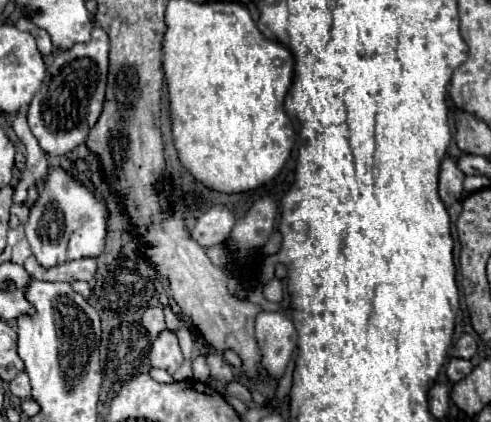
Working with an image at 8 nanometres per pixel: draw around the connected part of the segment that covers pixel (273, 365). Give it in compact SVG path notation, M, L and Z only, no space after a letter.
M260 312L256 318L256 340L262 352L262 366L272 378L282 378L296 348L292 320L278 312Z

